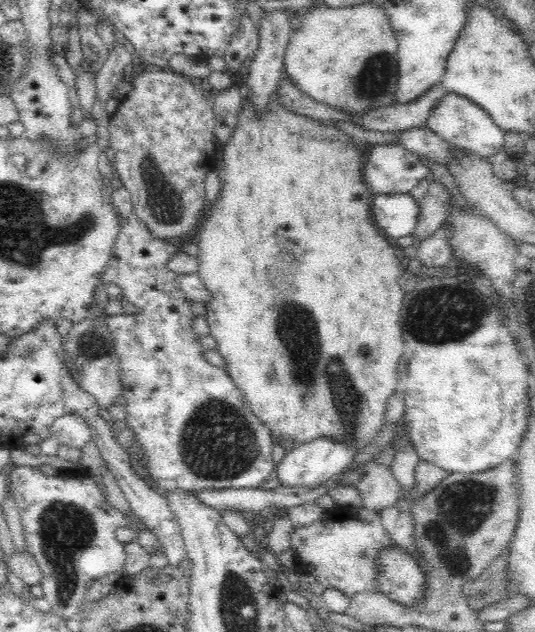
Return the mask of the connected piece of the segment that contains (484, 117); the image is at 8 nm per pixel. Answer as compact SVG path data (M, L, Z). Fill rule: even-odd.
M447 92L440 101L432 107L426 127L444 139L455 149L473 153L487 159L503 150L504 131L502 131L484 109L473 101L454 92Z

